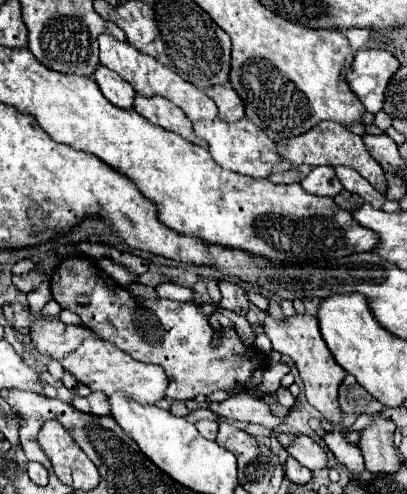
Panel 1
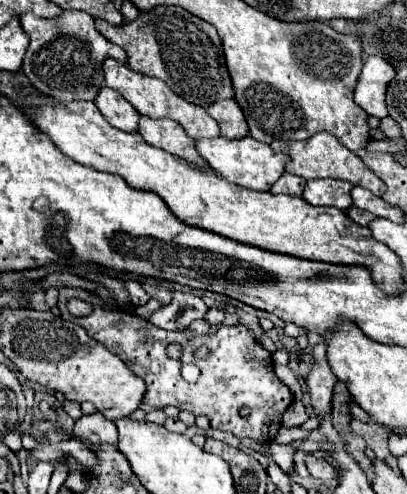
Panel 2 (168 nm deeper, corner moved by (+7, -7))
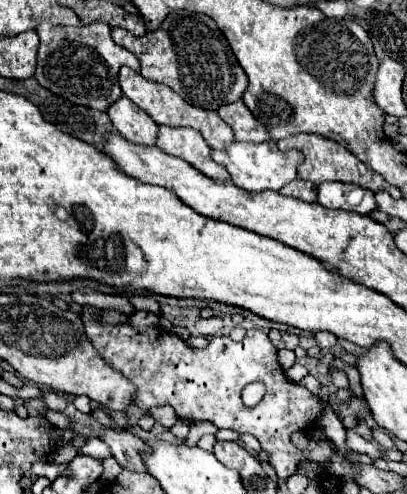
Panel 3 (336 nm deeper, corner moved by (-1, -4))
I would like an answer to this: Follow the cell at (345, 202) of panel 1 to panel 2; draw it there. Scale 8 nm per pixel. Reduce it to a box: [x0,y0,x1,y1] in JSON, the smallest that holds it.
[346,207,372,227]

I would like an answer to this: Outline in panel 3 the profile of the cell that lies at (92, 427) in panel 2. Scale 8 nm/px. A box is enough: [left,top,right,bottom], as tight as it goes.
[102,428,150,472]

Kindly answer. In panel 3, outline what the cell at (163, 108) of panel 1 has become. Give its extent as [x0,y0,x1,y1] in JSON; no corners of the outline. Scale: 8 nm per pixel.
[158,126,230,182]

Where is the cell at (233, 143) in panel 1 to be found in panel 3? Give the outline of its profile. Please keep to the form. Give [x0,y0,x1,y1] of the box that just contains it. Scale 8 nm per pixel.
[212,142,304,192]

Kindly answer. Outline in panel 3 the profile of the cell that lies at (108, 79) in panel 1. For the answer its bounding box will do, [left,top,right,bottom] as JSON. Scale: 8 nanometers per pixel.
[108,98,158,146]

